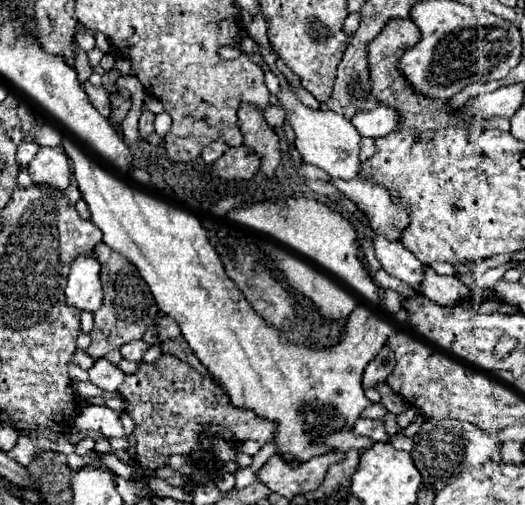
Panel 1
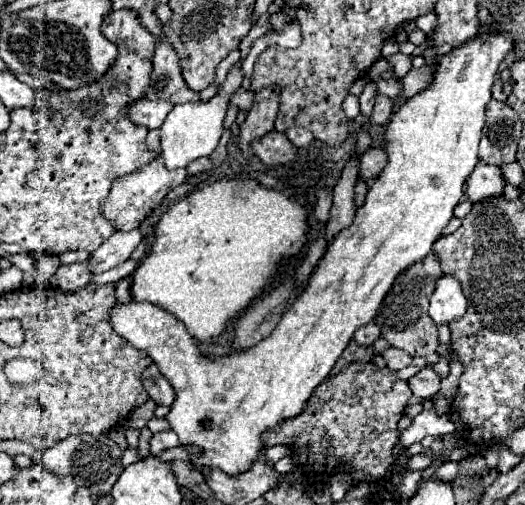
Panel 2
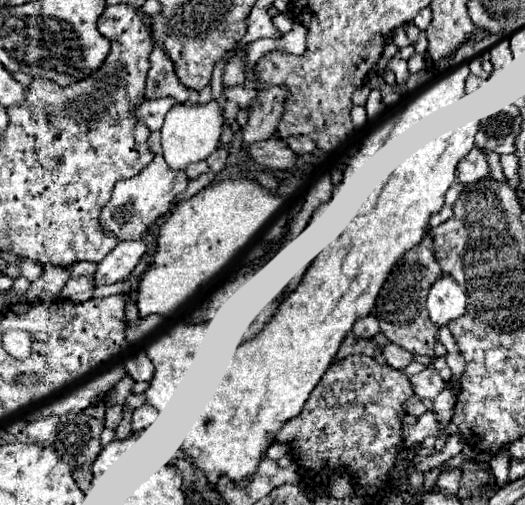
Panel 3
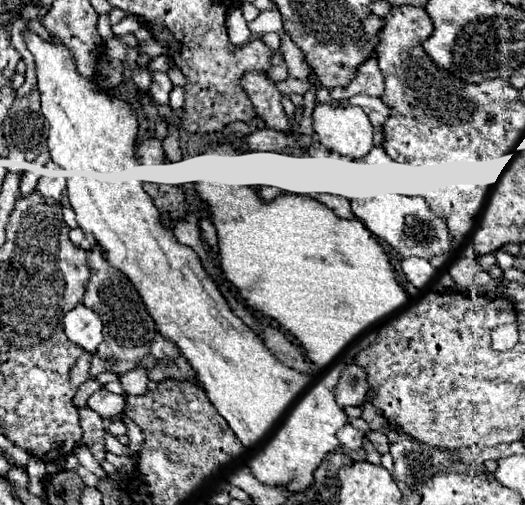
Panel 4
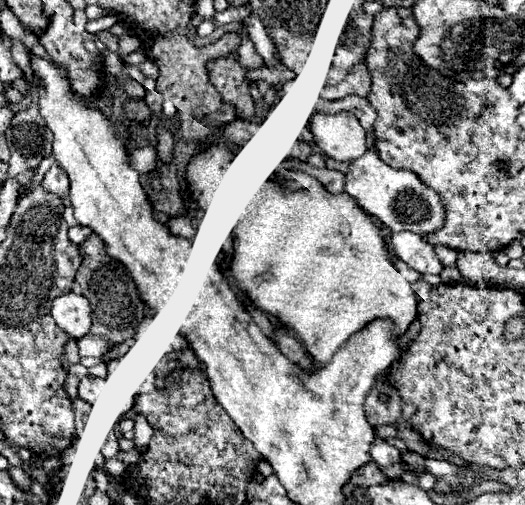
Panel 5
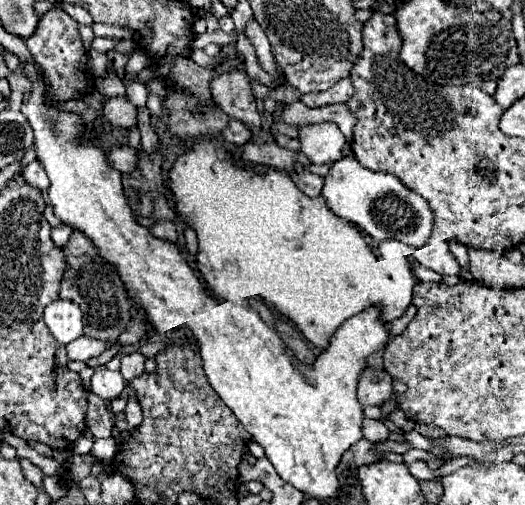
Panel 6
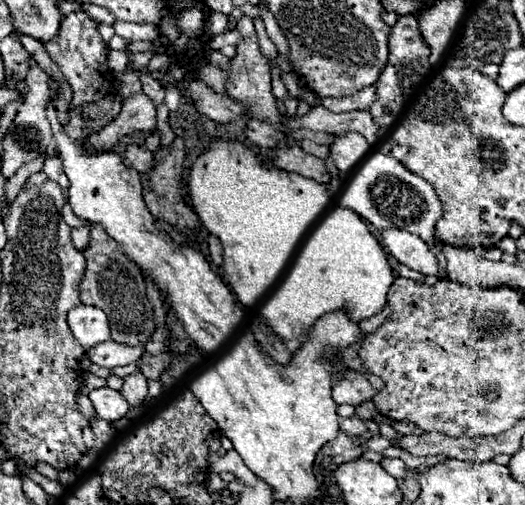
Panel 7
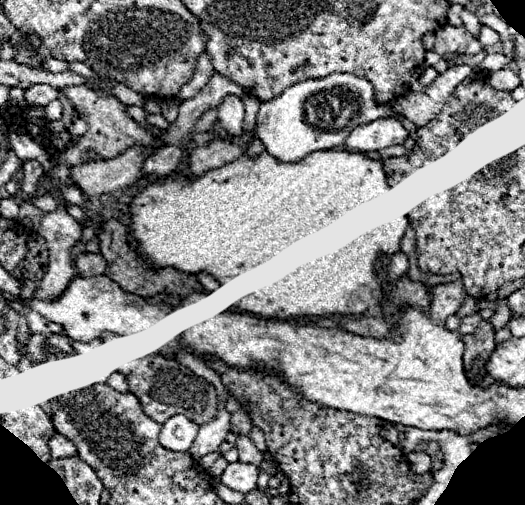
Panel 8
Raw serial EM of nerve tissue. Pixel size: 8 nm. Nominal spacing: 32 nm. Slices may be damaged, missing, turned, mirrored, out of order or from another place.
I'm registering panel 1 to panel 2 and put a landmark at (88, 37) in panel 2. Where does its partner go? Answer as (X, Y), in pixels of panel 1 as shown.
(431, 44)

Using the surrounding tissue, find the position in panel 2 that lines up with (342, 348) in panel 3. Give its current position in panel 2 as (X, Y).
(345, 354)

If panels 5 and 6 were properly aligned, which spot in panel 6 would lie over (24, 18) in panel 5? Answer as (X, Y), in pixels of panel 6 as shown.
(10, 20)

